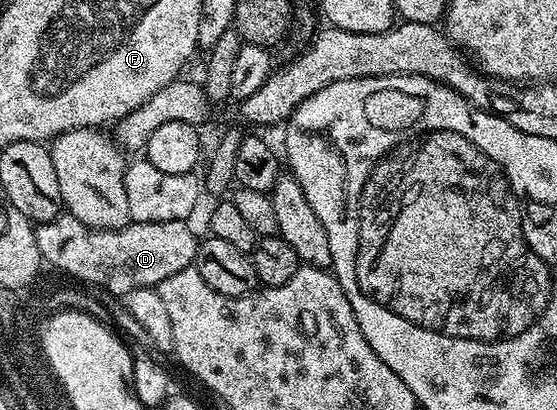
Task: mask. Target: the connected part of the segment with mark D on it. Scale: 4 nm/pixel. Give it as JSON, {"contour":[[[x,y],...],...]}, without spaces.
{"contour":[[[62,214],[55,220],[49,220],[46,224],[37,224],[35,231],[37,233],[37,245],[39,246],[39,254],[42,261],[46,265],[49,264],[53,268],[58,268],[61,272],[66,272],[69,276],[74,276],[74,281],[80,282],[82,285],[91,286],[94,284],[97,288],[102,288],[105,292],[110,292],[113,296],[121,296],[121,298],[128,297],[130,292],[136,290],[136,288],[152,288],[159,282],[163,282],[163,278],[171,278],[171,274],[179,274],[179,270],[184,268],[194,267],[197,259],[197,246],[199,243],[199,236],[189,229],[190,225],[183,220],[164,220],[163,222],[143,222],[142,224],[131,222],[126,228],[89,228],[83,222],[79,222],[79,218],[70,216],[68,214]]]}

